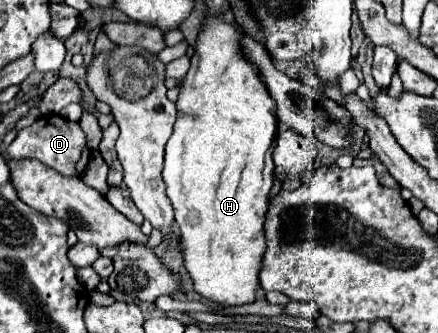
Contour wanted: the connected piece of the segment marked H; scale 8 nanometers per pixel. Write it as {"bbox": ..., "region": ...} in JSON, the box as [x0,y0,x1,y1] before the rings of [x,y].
{"bbox":[162,18,276,306],"region":[[[208,18],[202,24],[190,60],[192,66],[180,84],[182,92],[176,102],[178,120],[166,144],[162,172],[166,194],[170,196],[176,224],[182,232],[184,266],[194,280],[194,288],[204,298],[224,306],[242,306],[256,300],[254,292],[260,286],[258,272],[266,250],[264,216],[268,210],[268,192],[272,188],[272,152],[276,140],[274,100],[258,76],[258,68],[248,62],[238,48],[240,36],[234,26],[218,18]]]}

